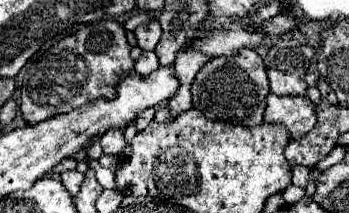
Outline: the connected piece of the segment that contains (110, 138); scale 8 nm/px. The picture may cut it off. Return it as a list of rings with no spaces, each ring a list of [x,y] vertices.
[[[107,130],[103,136],[101,136],[101,146],[103,146],[103,152],[105,154],[113,154],[113,156],[119,156],[125,148],[125,136],[123,136],[123,130]]]

